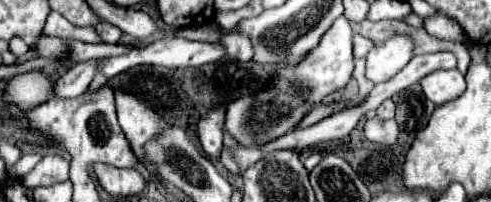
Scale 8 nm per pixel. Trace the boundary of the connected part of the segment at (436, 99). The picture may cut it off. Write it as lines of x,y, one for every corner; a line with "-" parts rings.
457,68
455,70
435,70
421,80
421,86
423,86
425,96
437,106
457,98
467,88
465,76

